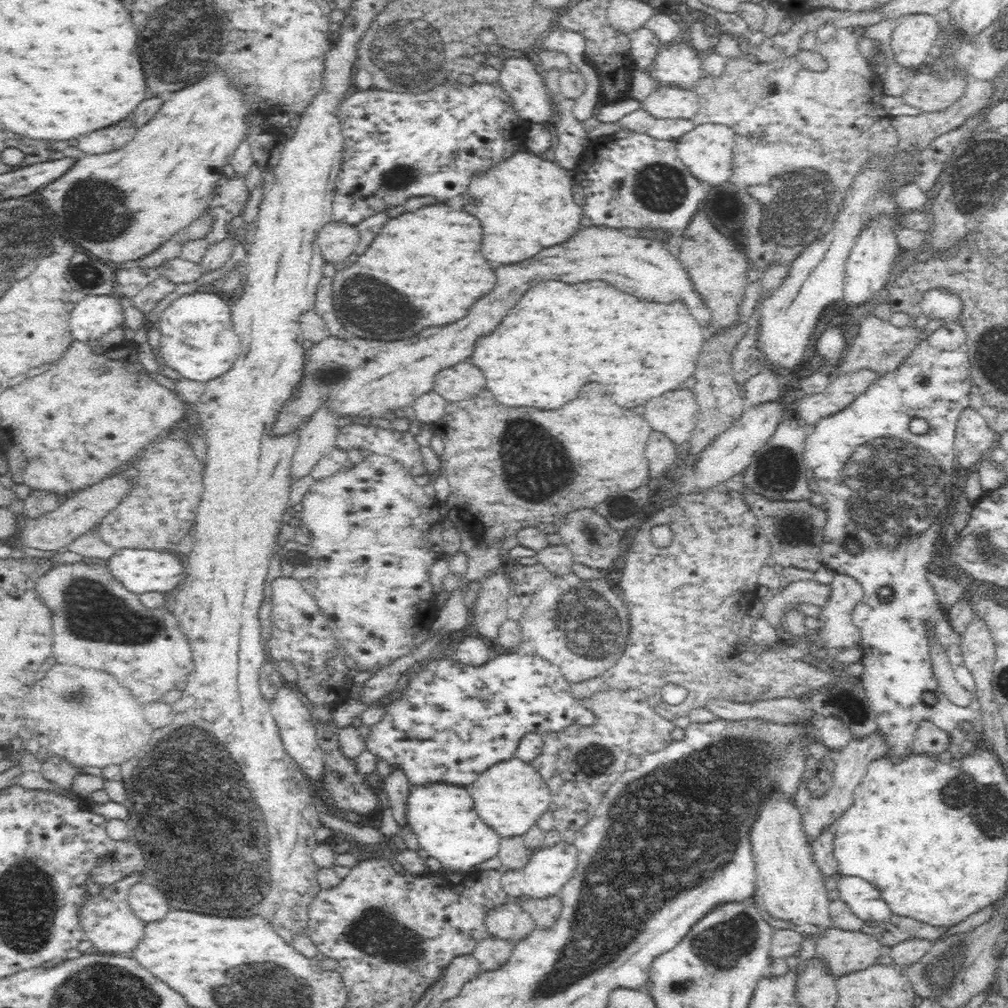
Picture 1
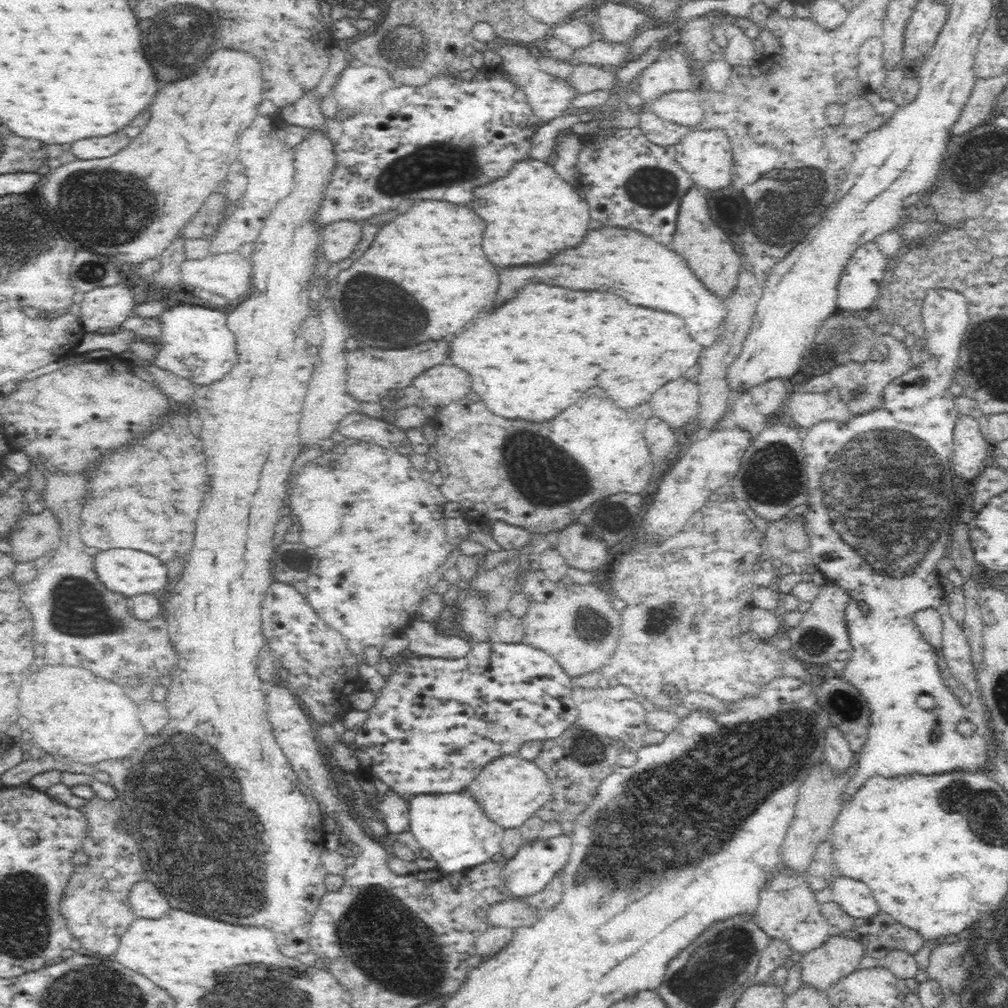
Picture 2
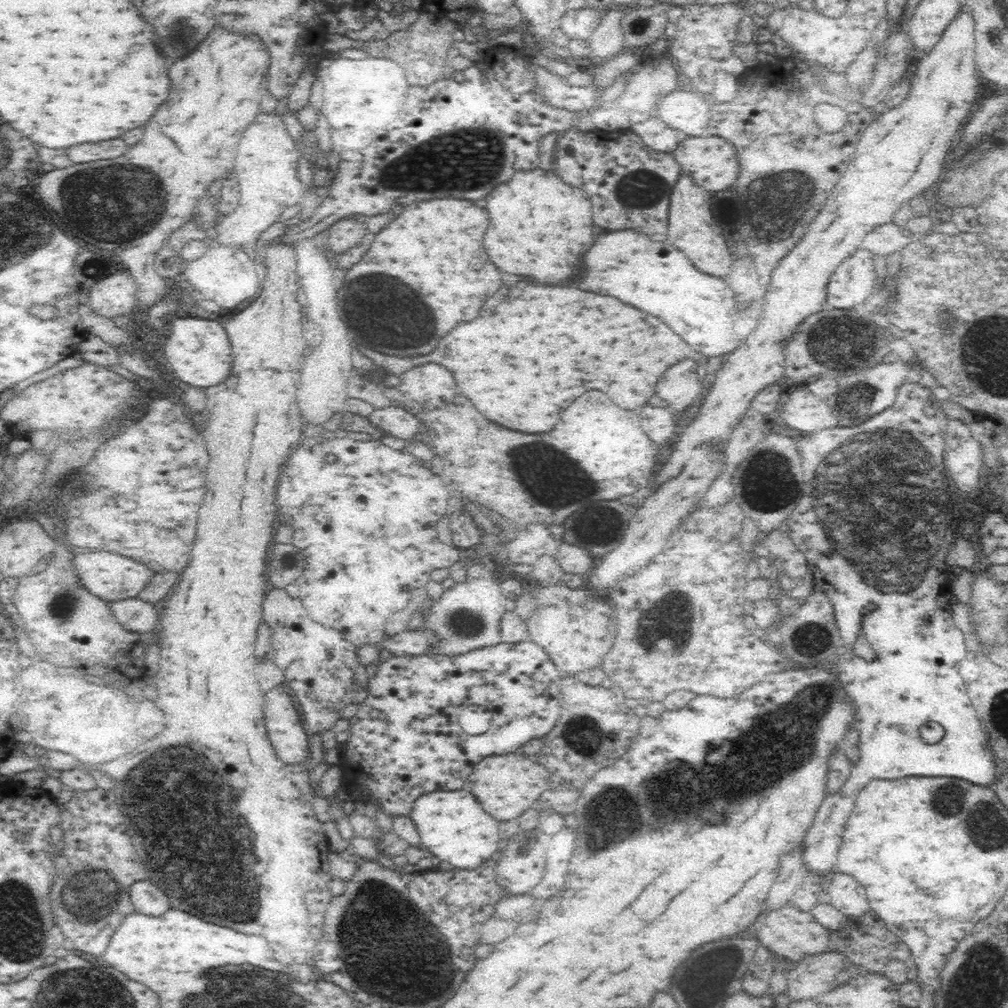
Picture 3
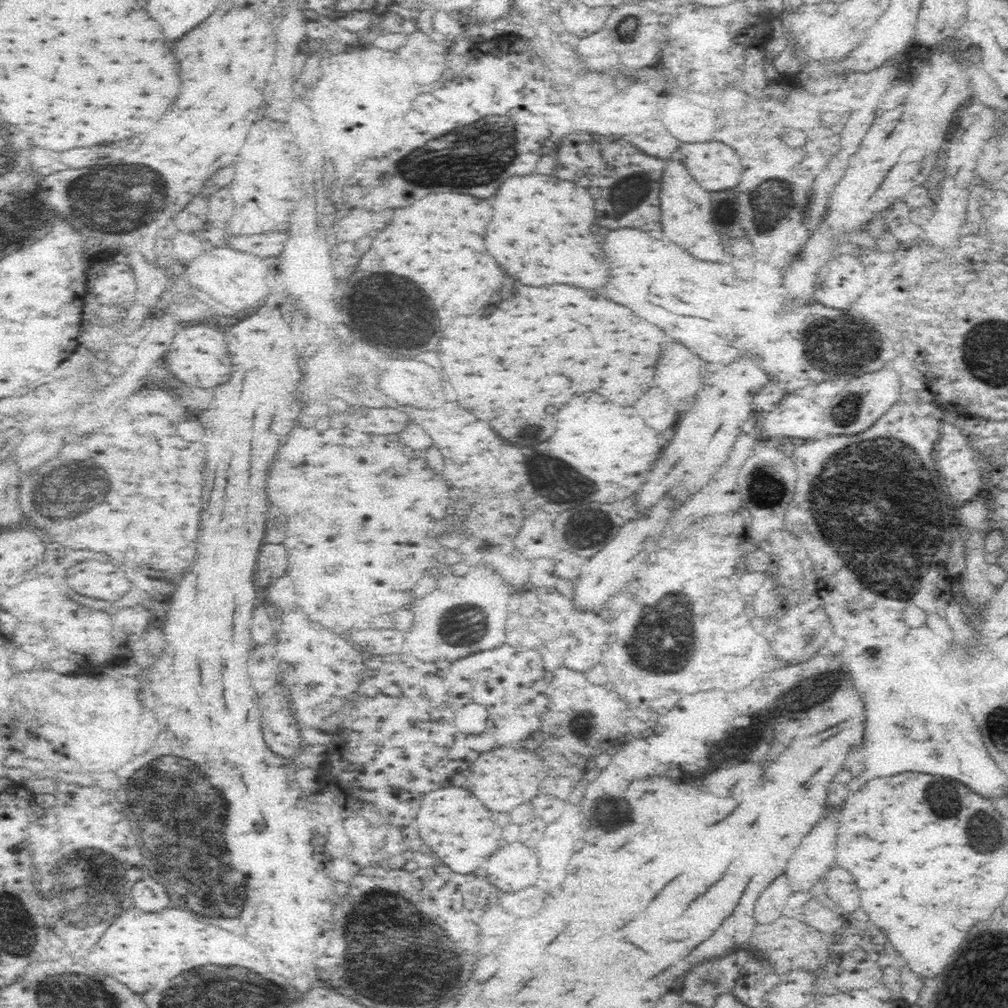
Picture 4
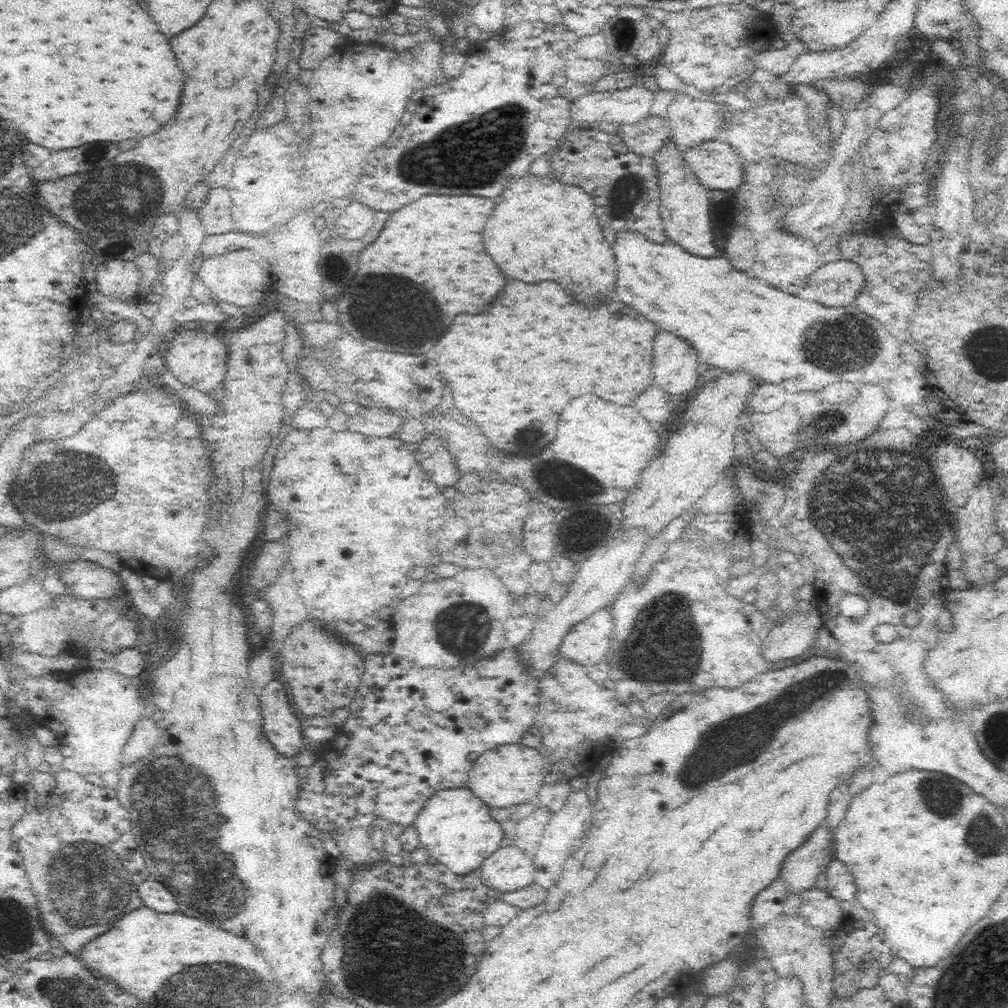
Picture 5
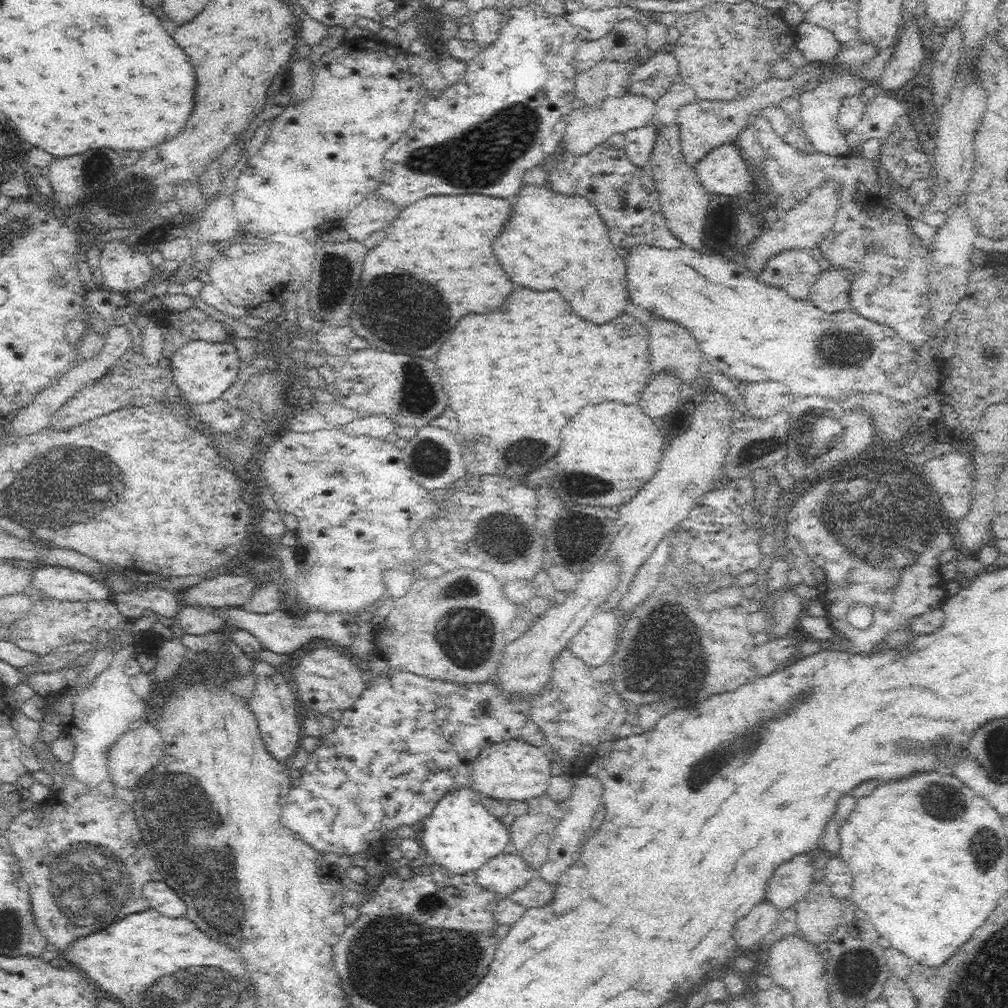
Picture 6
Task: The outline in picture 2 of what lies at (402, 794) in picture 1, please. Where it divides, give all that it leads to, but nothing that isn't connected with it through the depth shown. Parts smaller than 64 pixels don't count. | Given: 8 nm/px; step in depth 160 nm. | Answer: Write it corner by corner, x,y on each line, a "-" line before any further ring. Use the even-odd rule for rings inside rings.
394,790
388,791
376,808
389,832
402,834
409,831
409,801
398,796

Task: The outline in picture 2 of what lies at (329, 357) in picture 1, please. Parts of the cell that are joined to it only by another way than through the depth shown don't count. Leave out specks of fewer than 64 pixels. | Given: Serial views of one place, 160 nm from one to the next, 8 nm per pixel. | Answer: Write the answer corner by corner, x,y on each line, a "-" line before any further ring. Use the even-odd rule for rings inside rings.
608,226
590,230
580,246
556,254
548,264
500,270
496,304
514,298
526,282
546,282
572,290
608,290
626,298
630,304
678,314
686,322
692,338
702,346
712,346
716,342
720,336
720,320
726,318
726,302
702,286
682,256
632,229
-
426,342
414,348
404,350
380,350
380,348
362,348
354,352
346,352
348,360
348,392
358,402
378,402
384,393
400,390
412,385
412,380
422,374
424,370
444,362
448,356
448,342

